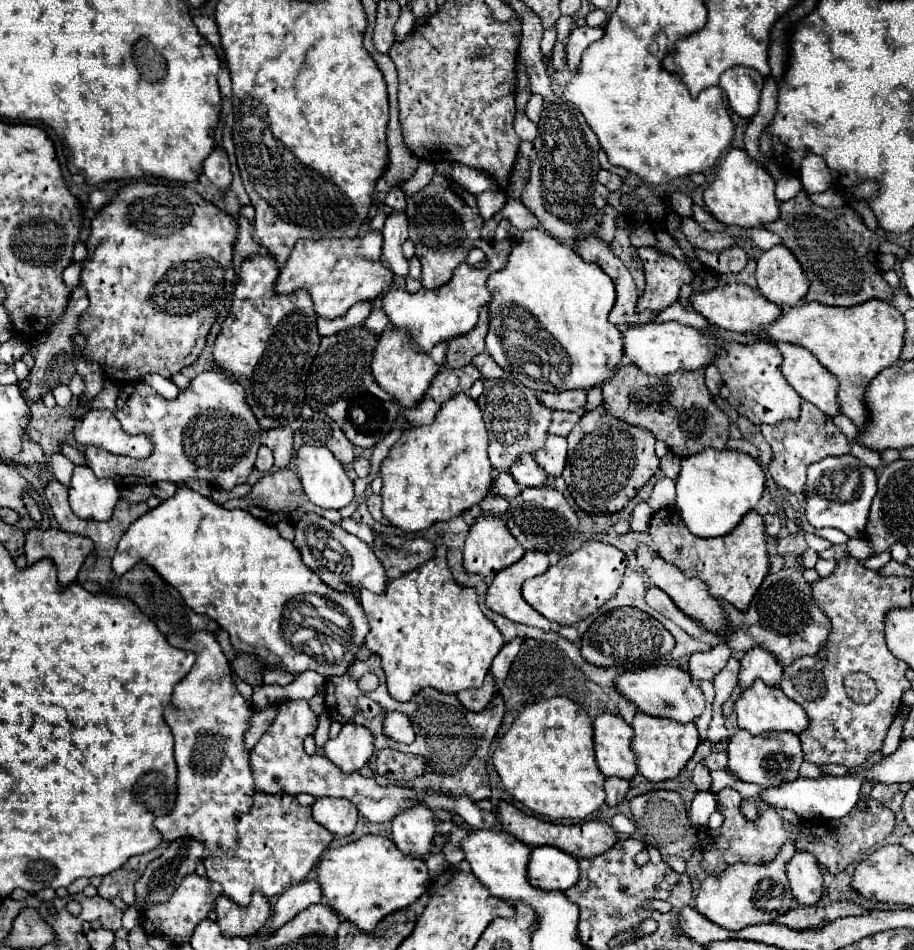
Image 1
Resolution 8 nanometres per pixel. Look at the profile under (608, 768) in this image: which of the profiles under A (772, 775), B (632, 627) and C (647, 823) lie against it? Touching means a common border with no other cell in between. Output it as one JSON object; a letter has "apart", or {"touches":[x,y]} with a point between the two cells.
{"A":"apart","B":"apart","C":"apart"}

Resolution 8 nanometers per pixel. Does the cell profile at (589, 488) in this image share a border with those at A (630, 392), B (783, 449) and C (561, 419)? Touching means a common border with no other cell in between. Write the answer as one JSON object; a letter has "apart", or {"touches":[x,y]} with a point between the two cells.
{"A":{"touches":[628,422]},"B":"apart","C":{"touches":[575,425]}}

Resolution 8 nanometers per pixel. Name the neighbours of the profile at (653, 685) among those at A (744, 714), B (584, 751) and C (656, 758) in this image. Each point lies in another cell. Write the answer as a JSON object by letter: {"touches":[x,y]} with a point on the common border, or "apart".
{"A":"apart","B":"apart","C":{"touches":[664,718]}}

